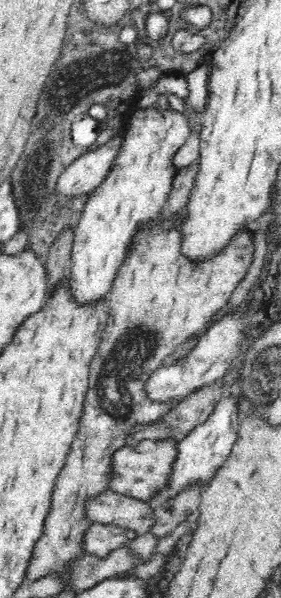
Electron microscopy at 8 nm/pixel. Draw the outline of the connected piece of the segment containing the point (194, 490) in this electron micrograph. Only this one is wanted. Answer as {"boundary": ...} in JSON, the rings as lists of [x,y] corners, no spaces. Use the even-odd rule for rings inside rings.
{"boundary":[[[212,476],[192,480],[176,492],[176,496],[166,498],[154,506],[156,522],[151,532],[158,537],[170,535],[180,522],[185,521],[192,512],[199,510],[202,492]]]}

